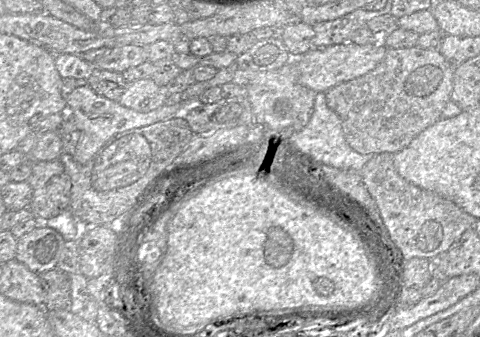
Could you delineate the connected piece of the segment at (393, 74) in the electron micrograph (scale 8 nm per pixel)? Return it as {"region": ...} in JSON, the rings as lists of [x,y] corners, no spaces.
{"region":[[[387,48],[383,59],[373,70],[327,90],[326,103],[340,118],[344,137],[352,149],[360,154],[394,154],[441,119],[445,105],[451,100],[455,68],[436,48]]]}

